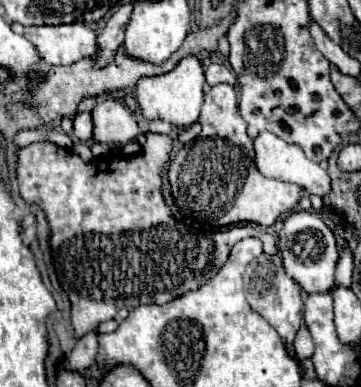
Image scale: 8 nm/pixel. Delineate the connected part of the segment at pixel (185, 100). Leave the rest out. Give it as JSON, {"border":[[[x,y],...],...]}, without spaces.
{"border":[[[184,56],[174,70],[160,76],[140,78],[136,84],[136,100],[142,108],[144,118],[148,120],[162,118],[162,120],[172,122],[176,128],[188,128],[200,116],[202,98],[204,98],[204,92],[202,92],[204,82],[206,80],[204,80],[202,62],[196,56]]]}

